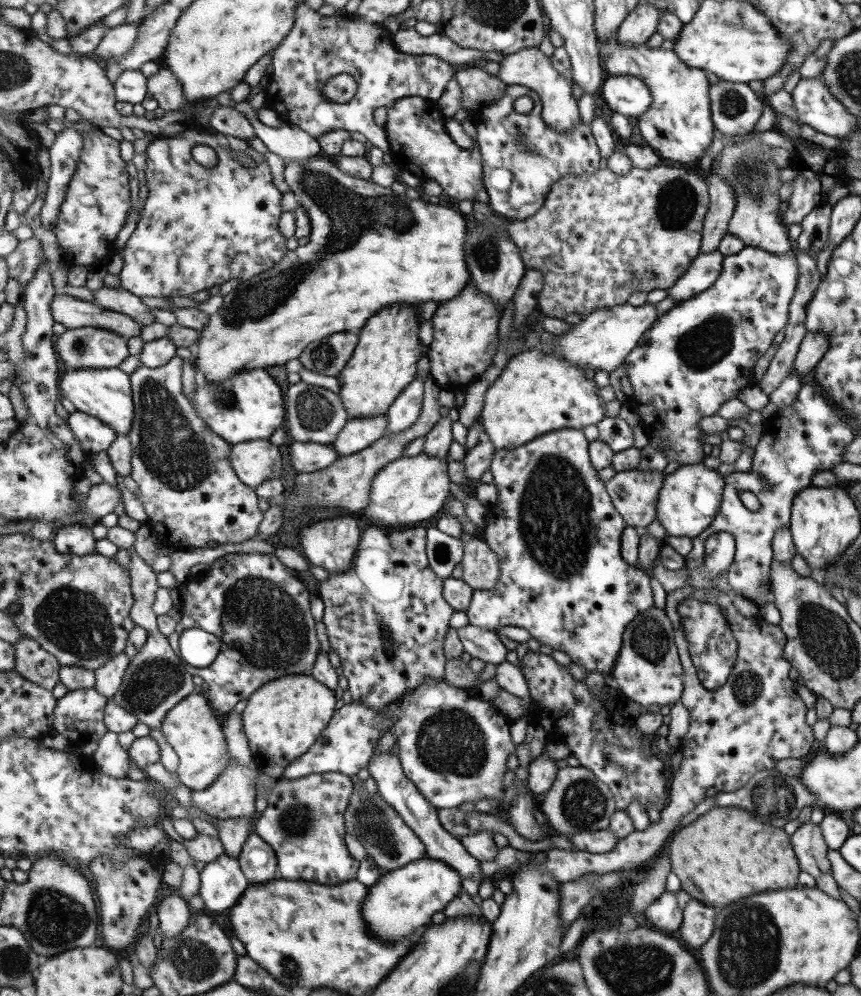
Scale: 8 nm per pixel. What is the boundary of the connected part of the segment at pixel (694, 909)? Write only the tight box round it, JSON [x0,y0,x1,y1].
[678,900,715,948]

